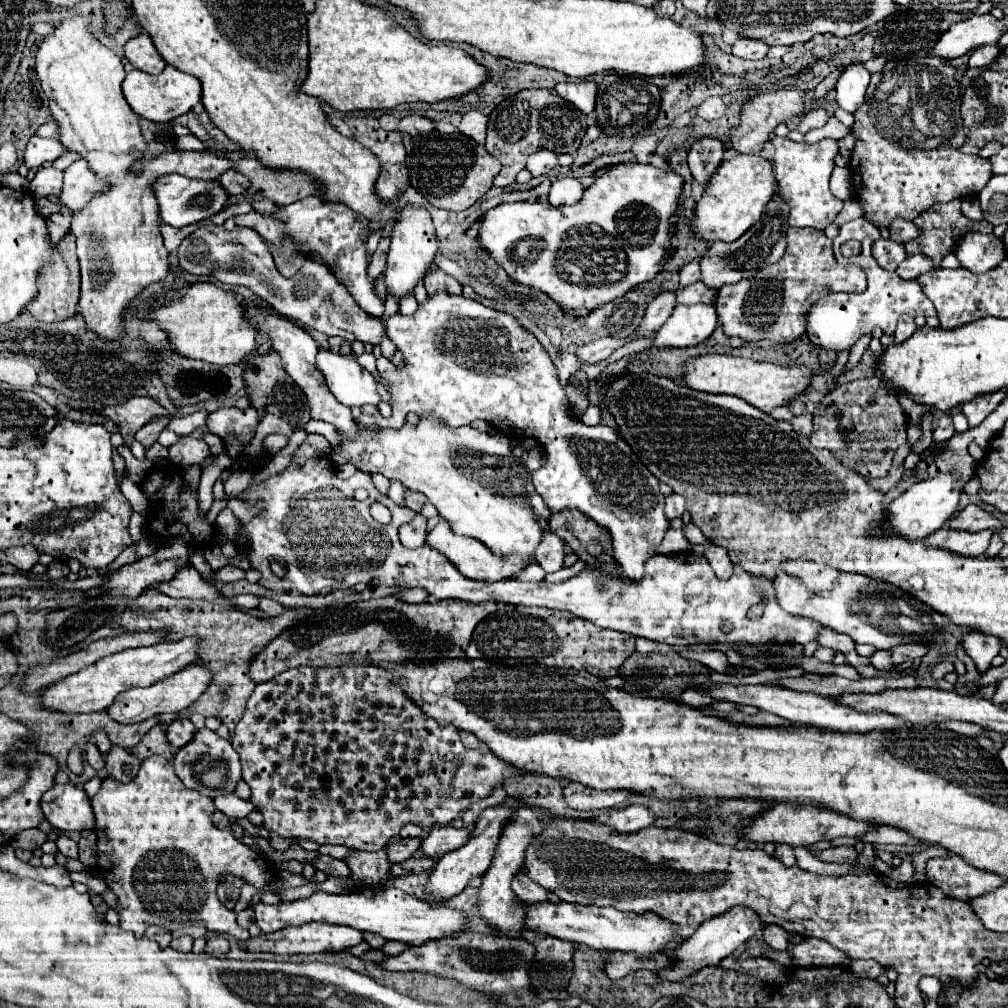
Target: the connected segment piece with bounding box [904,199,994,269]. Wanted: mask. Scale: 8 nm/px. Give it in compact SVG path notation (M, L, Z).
M952 199L950 203L936 203L934 207L930 207L928 211L924 211L922 215L918 215L914 219L914 223L920 227L920 235L912 241L912 243L906 243L906 253L912 255L912 253L922 253L922 255L928 255L932 261L934 261L934 267L938 269L940 267L940 261L944 255L952 253L956 241L962 237L962 233L968 233L968 231L982 231L982 233L992 233L994 225L990 225L988 221L970 221L962 215L960 211L960 199Z

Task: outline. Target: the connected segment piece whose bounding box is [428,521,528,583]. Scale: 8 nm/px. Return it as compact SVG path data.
M440 521L430 533L428 533L428 545L438 549L442 555L446 555L452 565L468 579L476 579L476 581L502 581L502 579L512 579L516 577L522 569L528 567L528 559L522 555L500 555L500 553L492 553L488 551L488 547L484 547L478 539L468 539L468 537L458 537L452 533L452 529L448 527L448 523Z

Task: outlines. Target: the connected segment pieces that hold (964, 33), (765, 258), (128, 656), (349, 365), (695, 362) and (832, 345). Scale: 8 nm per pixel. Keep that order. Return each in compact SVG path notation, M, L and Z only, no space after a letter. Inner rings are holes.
M990 13L974 15L962 23L954 23L936 43L932 55L944 61L956 59L980 45L996 45L1004 33L1004 21L996 21Z
M776 191L772 195L772 199L768 201L770 205L766 205L764 217L754 223L740 239L726 243L726 241L714 241L712 249L706 251L706 255L702 257L702 281L712 287L712 289L720 289L722 285L730 285L730 283L738 283L740 279L750 279L758 269L776 263L784 251L786 251L786 231L788 231L788 213L790 207L784 201L784 197L780 195L780 191Z
M184 637L184 641L160 641L150 647L136 647L128 649L96 663L80 669L76 675L68 675L42 691L40 705L48 711L62 711L62 713L92 713L104 711L118 693L128 691L132 687L148 687L156 681L162 681L176 671L192 665L198 657L198 643L196 637Z
M320 349L316 355L316 365L326 379L328 389L342 405L362 407L380 403L376 379L366 369L362 369L354 357Z
M698 355L688 359L684 367L684 383L690 389L716 395L734 395L764 413L770 413L774 407L786 405L788 401L802 395L802 391L810 385L810 379L812 373L806 367L780 367L774 363L756 363L752 359L734 355Z
M864 217L854 219L850 223L844 223L840 227L840 235L834 239L834 255L836 255L838 263L842 263L842 265L850 263L850 265L862 267L866 277L868 277L868 287L860 295L856 295L856 293L826 295L812 305L812 309L808 311L808 317L806 317L806 335L814 345L824 347L824 349L832 349L832 351L844 351L844 349L852 349L852 345L862 335L872 333L874 327L880 327L884 333L892 335L896 329L896 323L902 315L910 315L910 317L936 315L932 301L924 295L922 287L916 281L906 281L898 273L886 271L876 263L870 247L878 237L880 237L880 231ZM850 239L858 239L862 243L862 253L858 257L846 259L846 257L842 257L840 247L842 247L842 243L846 243Z

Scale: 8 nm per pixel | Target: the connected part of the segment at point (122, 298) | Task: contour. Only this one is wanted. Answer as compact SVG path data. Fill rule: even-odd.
M72 15L72 17L64 19L60 25L56 25L56 31L54 31L50 37L44 37L44 41L40 43L40 49L38 49L38 55L36 55L36 73L38 73L38 77L40 77L40 83L42 83L42 89L44 89L46 97L48 97L48 101L50 101L48 107L50 107L52 119L54 119L54 123L58 125L58 141L64 145L66 151L78 153L84 161L88 161L88 167L96 173L96 177L100 177L100 179L104 179L106 183L110 183L110 189L108 189L108 191L98 193L86 207L82 207L78 213L72 215L70 233L76 237L76 243L78 243L78 259L80 259L80 269L82 269L82 297L80 297L80 303L78 303L78 313L84 317L88 329L96 331L98 337L108 339L108 341L114 341L114 339L118 339L118 337L122 335L122 313L124 313L124 309L128 307L128 303L130 303L144 287L148 287L148 285L154 283L154 281L162 281L162 279L166 277L166 273L168 273L168 255L170 255L170 253L166 251L166 247L164 247L164 243L162 243L162 233L160 233L162 219L160 219L158 203L156 203L154 189L152 189L154 181L156 181L158 177L162 177L162 175L168 175L168 173L180 173L180 175L188 175L188 177L196 177L196 179L218 179L224 171L228 171L228 169L232 167L232 163L230 163L228 157L218 155L216 151L210 151L210 149L200 151L200 153L198 153L198 151L166 151L166 153L162 153L158 159L154 157L154 159L146 161L144 167L140 169L140 175L134 173L134 171L132 171L132 163L134 163L136 159L144 157L144 153L146 153L146 149L148 149L148 143L146 143L146 139L142 137L142 131L140 131L140 115L136 115L136 113L132 111L132 107L126 103L126 99L124 99L124 95L122 95L122 81L124 81L124 75L126 75L126 73L124 73L124 65L122 65L120 57L114 55L106 45L102 45L100 41L94 39L94 35L92 35L90 29L88 29L88 23L90 23L90 21L88 21L86 17Z

